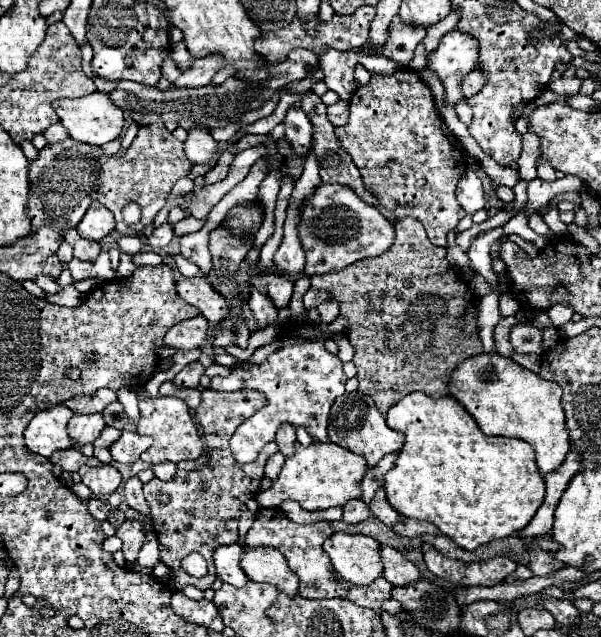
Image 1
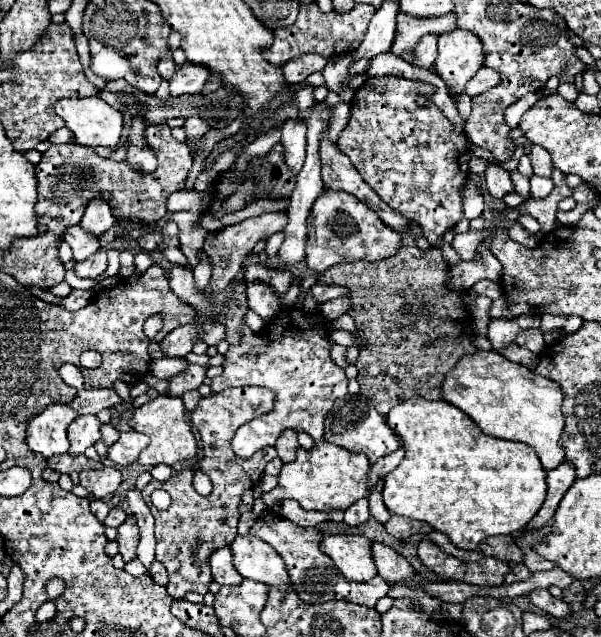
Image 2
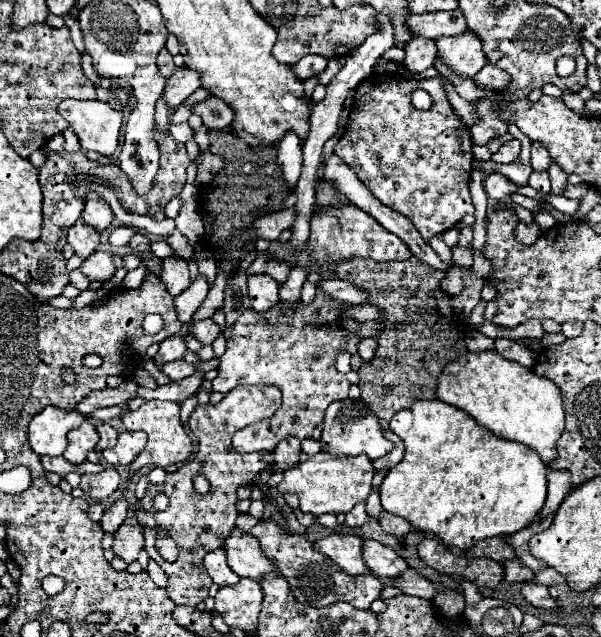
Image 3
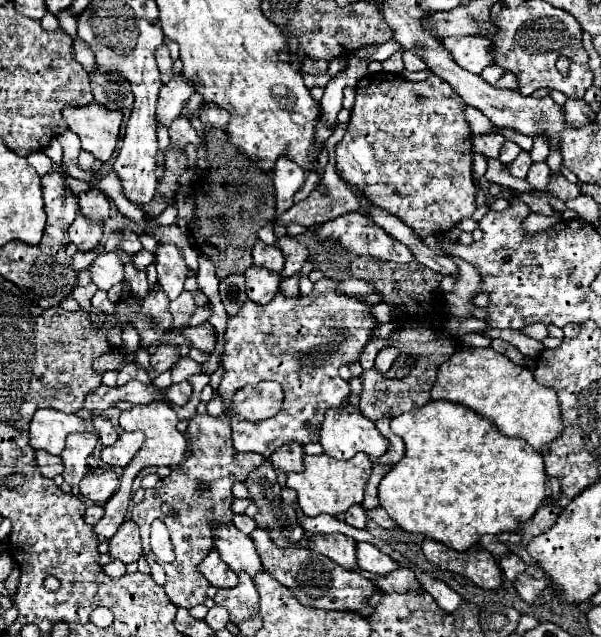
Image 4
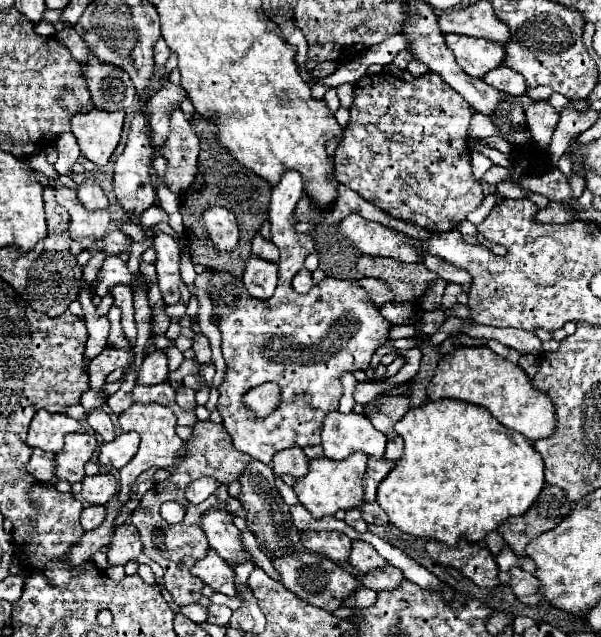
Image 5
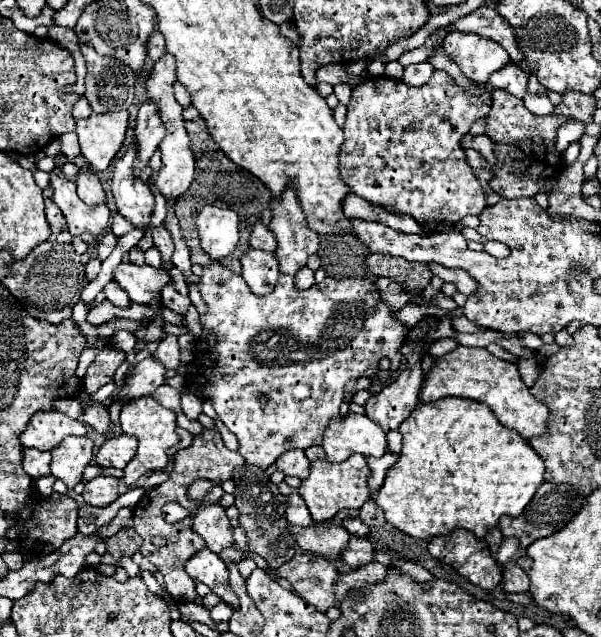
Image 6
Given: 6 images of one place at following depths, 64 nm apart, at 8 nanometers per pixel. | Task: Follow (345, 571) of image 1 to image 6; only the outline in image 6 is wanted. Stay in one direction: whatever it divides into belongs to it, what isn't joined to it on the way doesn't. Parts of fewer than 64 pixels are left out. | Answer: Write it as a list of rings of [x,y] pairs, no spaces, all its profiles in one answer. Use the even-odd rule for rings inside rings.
[[[312,524],[312,526],[292,526],[290,534],[296,544],[312,554],[332,558],[340,556],[340,550],[346,548],[350,534],[340,524]]]

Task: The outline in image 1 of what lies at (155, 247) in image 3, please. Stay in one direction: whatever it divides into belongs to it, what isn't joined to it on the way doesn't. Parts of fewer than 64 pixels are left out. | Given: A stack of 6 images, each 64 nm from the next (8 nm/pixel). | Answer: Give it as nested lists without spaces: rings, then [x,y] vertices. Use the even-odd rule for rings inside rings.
[[[174,254],[174,262],[176,262],[176,266],[178,266],[178,270],[182,272],[182,276],[198,276],[200,278],[200,270],[198,270],[198,266],[194,264],[194,262],[190,262],[188,258],[184,258],[182,254]]]

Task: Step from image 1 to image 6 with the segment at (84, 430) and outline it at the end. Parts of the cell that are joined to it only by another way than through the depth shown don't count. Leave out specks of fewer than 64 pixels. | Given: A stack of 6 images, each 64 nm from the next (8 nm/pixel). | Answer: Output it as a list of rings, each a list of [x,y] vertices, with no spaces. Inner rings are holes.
[[[66,436],[66,440],[52,450],[50,474],[62,480],[68,488],[74,488],[82,480],[82,472],[94,456],[92,448],[94,442],[88,436]]]

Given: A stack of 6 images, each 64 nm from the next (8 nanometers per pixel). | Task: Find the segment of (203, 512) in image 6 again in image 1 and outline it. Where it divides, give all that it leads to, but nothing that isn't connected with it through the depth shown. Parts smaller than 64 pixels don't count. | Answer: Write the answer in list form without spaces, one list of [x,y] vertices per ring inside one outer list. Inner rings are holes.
[[[238,540],[238,544],[242,544],[244,548],[240,564],[248,580],[272,584],[280,588],[280,592],[286,592],[288,596],[294,596],[298,592],[298,576],[294,576],[294,572],[288,568],[284,556],[278,550],[270,546],[250,548],[242,540]]]

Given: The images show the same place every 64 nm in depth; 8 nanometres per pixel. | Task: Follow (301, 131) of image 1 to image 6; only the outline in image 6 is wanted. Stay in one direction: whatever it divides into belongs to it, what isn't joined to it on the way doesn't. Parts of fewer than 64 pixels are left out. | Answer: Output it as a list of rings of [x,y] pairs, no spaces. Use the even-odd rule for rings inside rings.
[[[286,190],[280,200],[272,200],[270,208],[274,212],[270,230],[274,232],[278,242],[274,254],[280,262],[280,276],[276,288],[266,296],[254,294],[242,280],[242,276],[230,272],[218,261],[233,253],[238,246],[240,222],[236,212],[216,206],[204,206],[198,214],[196,228],[200,246],[212,262],[204,268],[204,274],[198,280],[198,290],[204,304],[208,306],[208,312],[200,316],[202,336],[196,342],[206,342],[208,349],[196,352],[195,359],[189,363],[192,364],[189,373],[185,377],[185,380],[190,378],[187,386],[190,384],[192,388],[196,388],[200,398],[210,400],[218,418],[226,424],[226,428],[232,434],[236,434],[240,442],[238,454],[246,460],[246,464],[252,464],[262,470],[272,466],[282,452],[318,446],[322,442],[322,432],[326,430],[326,424],[330,424],[330,420],[338,420],[338,410],[342,404],[346,382],[358,380],[362,376],[360,360],[356,358],[356,354],[348,354],[350,350],[344,348],[376,348],[374,364],[378,366],[382,358],[388,358],[390,374],[394,374],[400,368],[400,348],[406,342],[408,334],[408,328],[394,316],[396,310],[380,300],[378,288],[368,278],[324,278],[320,284],[314,284],[308,290],[298,290],[294,286],[294,276],[298,272],[296,244],[306,244],[306,236],[318,234],[308,228],[306,216],[298,206],[294,190]],[[206,332],[214,332],[216,335],[215,346],[210,345]],[[268,332],[268,340],[262,340],[262,334]],[[261,394],[266,396],[266,404],[260,404],[258,401]]]

